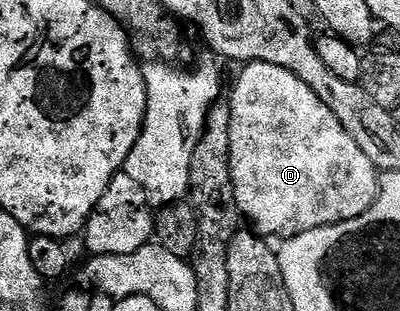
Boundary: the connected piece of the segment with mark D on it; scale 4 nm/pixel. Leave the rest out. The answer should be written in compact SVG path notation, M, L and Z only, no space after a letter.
M254 62L243 65L239 70L241 71L240 77L237 78L236 85L232 88L232 97L230 97L232 106L230 114L230 166L232 167L232 185L236 188L236 201L240 207L241 217L247 223L249 220L253 224L249 225L265 238L273 238L272 236L287 238L322 226L341 224L366 214L366 210L370 210L370 206L376 201L377 192L380 191L381 173L374 166L374 162L370 162L370 158L366 158L362 146L358 146L358 142L354 142L354 138L350 138L350 134L346 134L342 122L338 122L338 118L334 118L334 110L330 110L330 106L326 106L326 102L322 102L322 98L318 98L318 94L314 94L314 90L310 90L310 86L306 86L306 82L302 82L302 78L298 78L282 66L274 66L270 62Z

